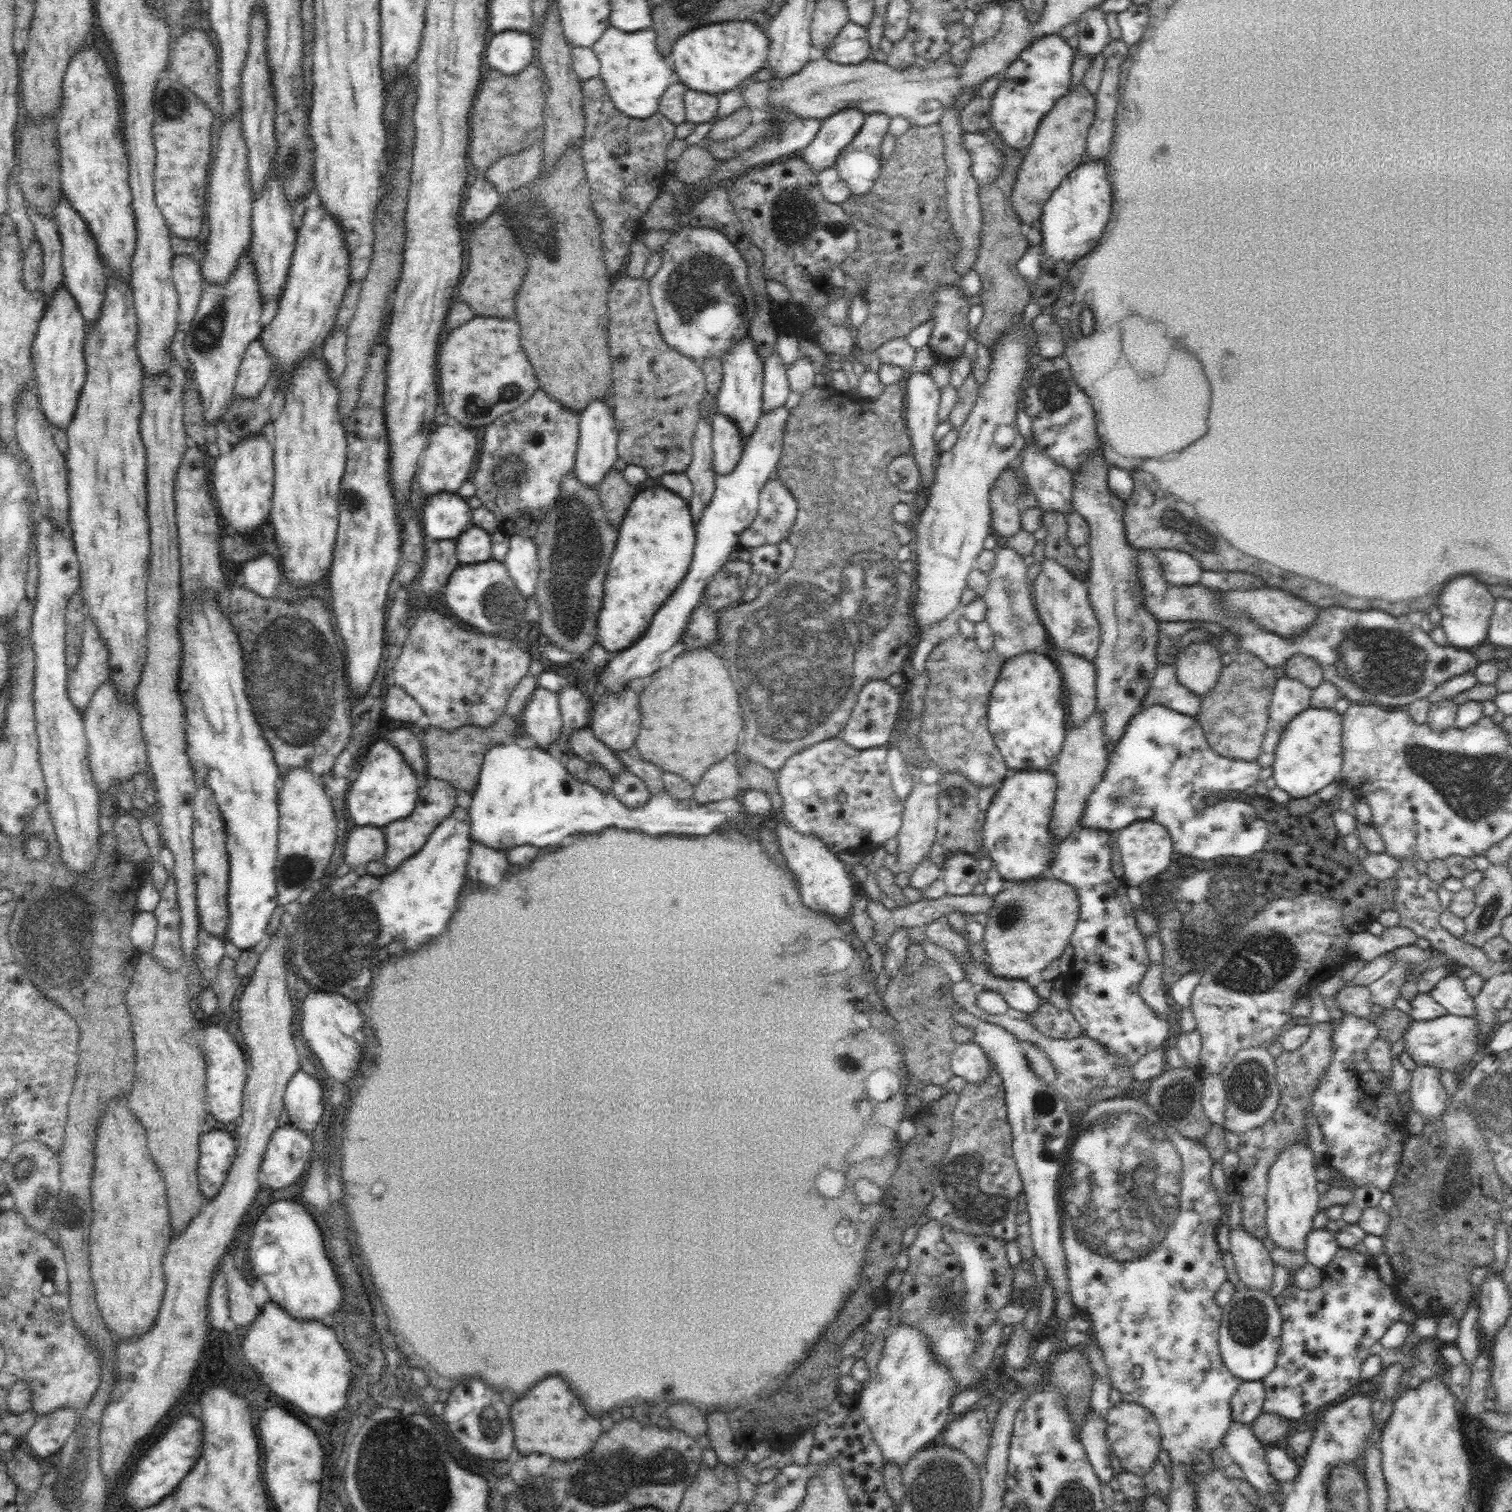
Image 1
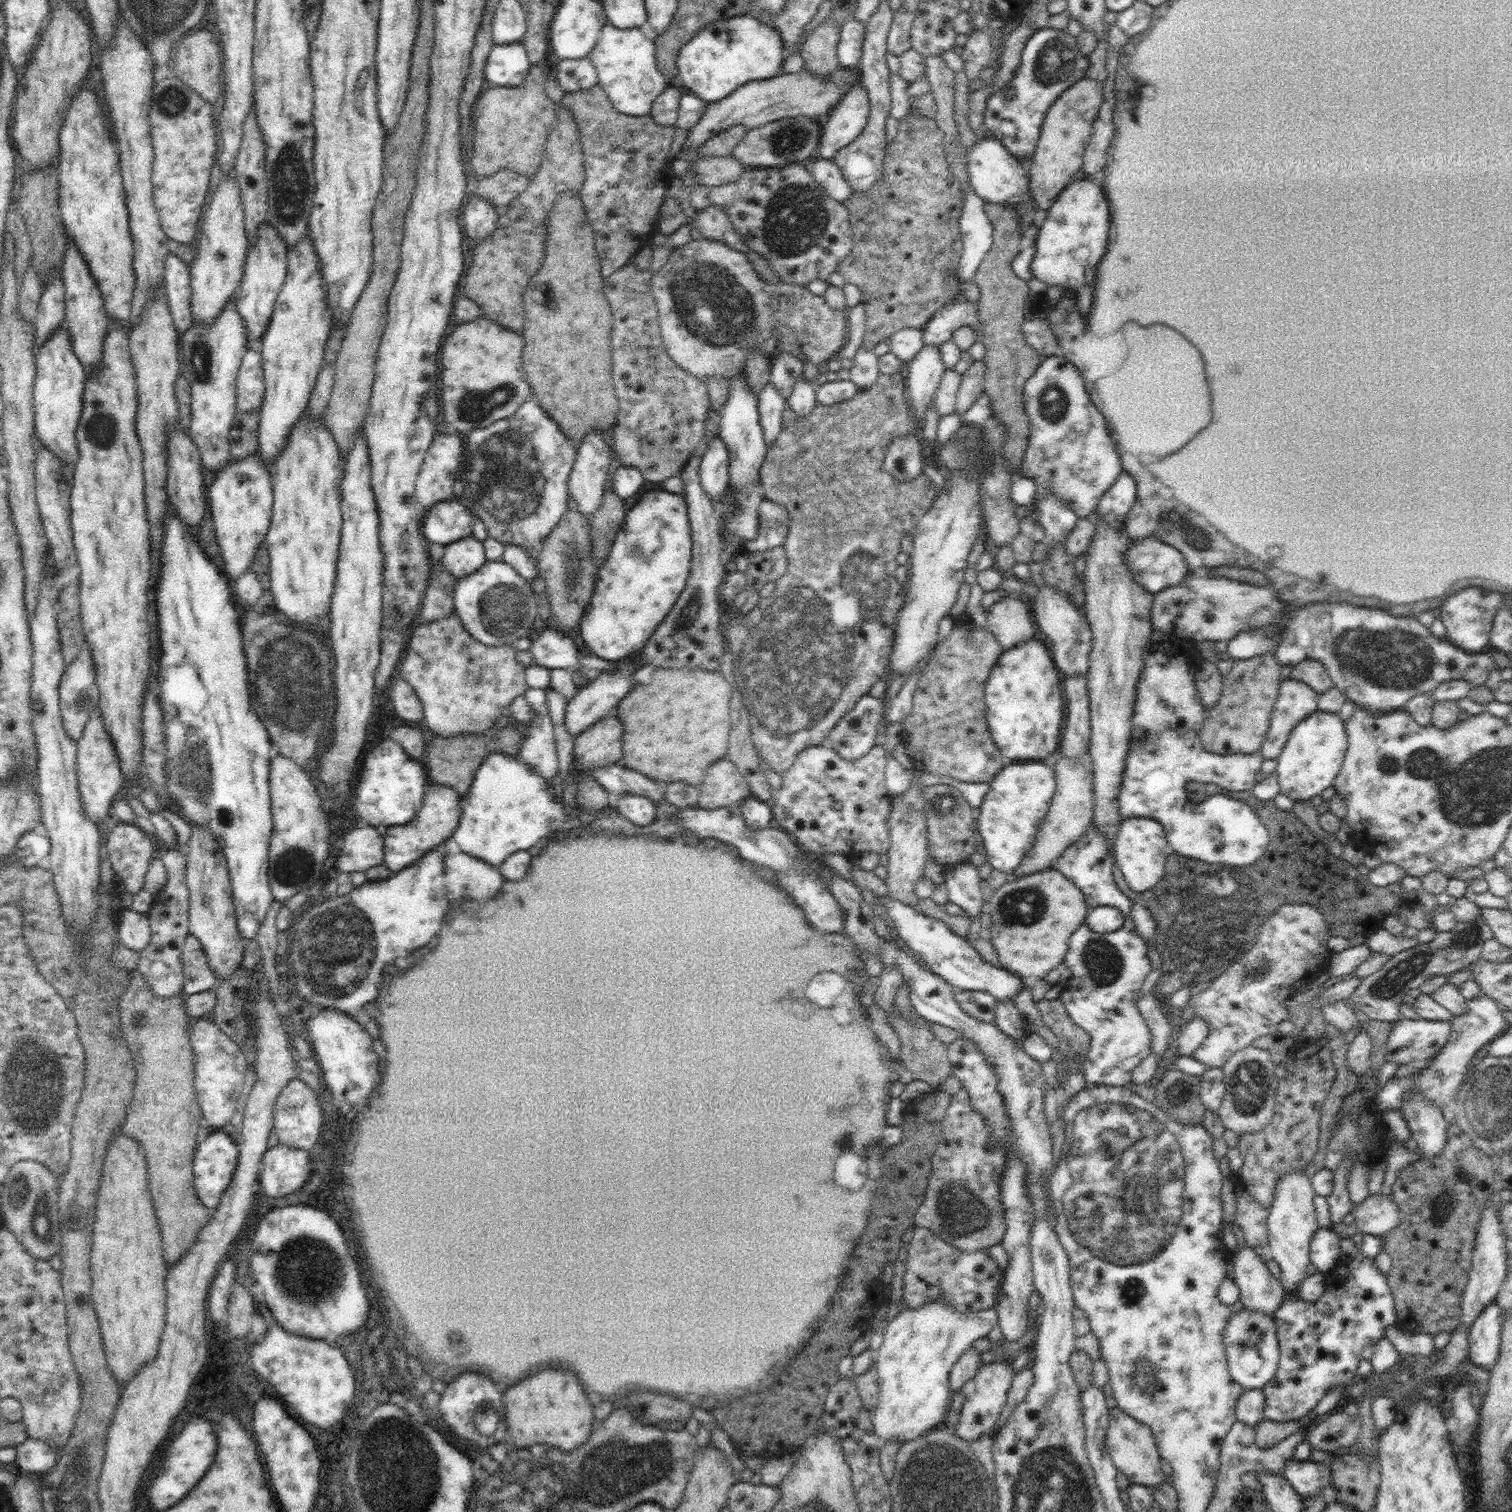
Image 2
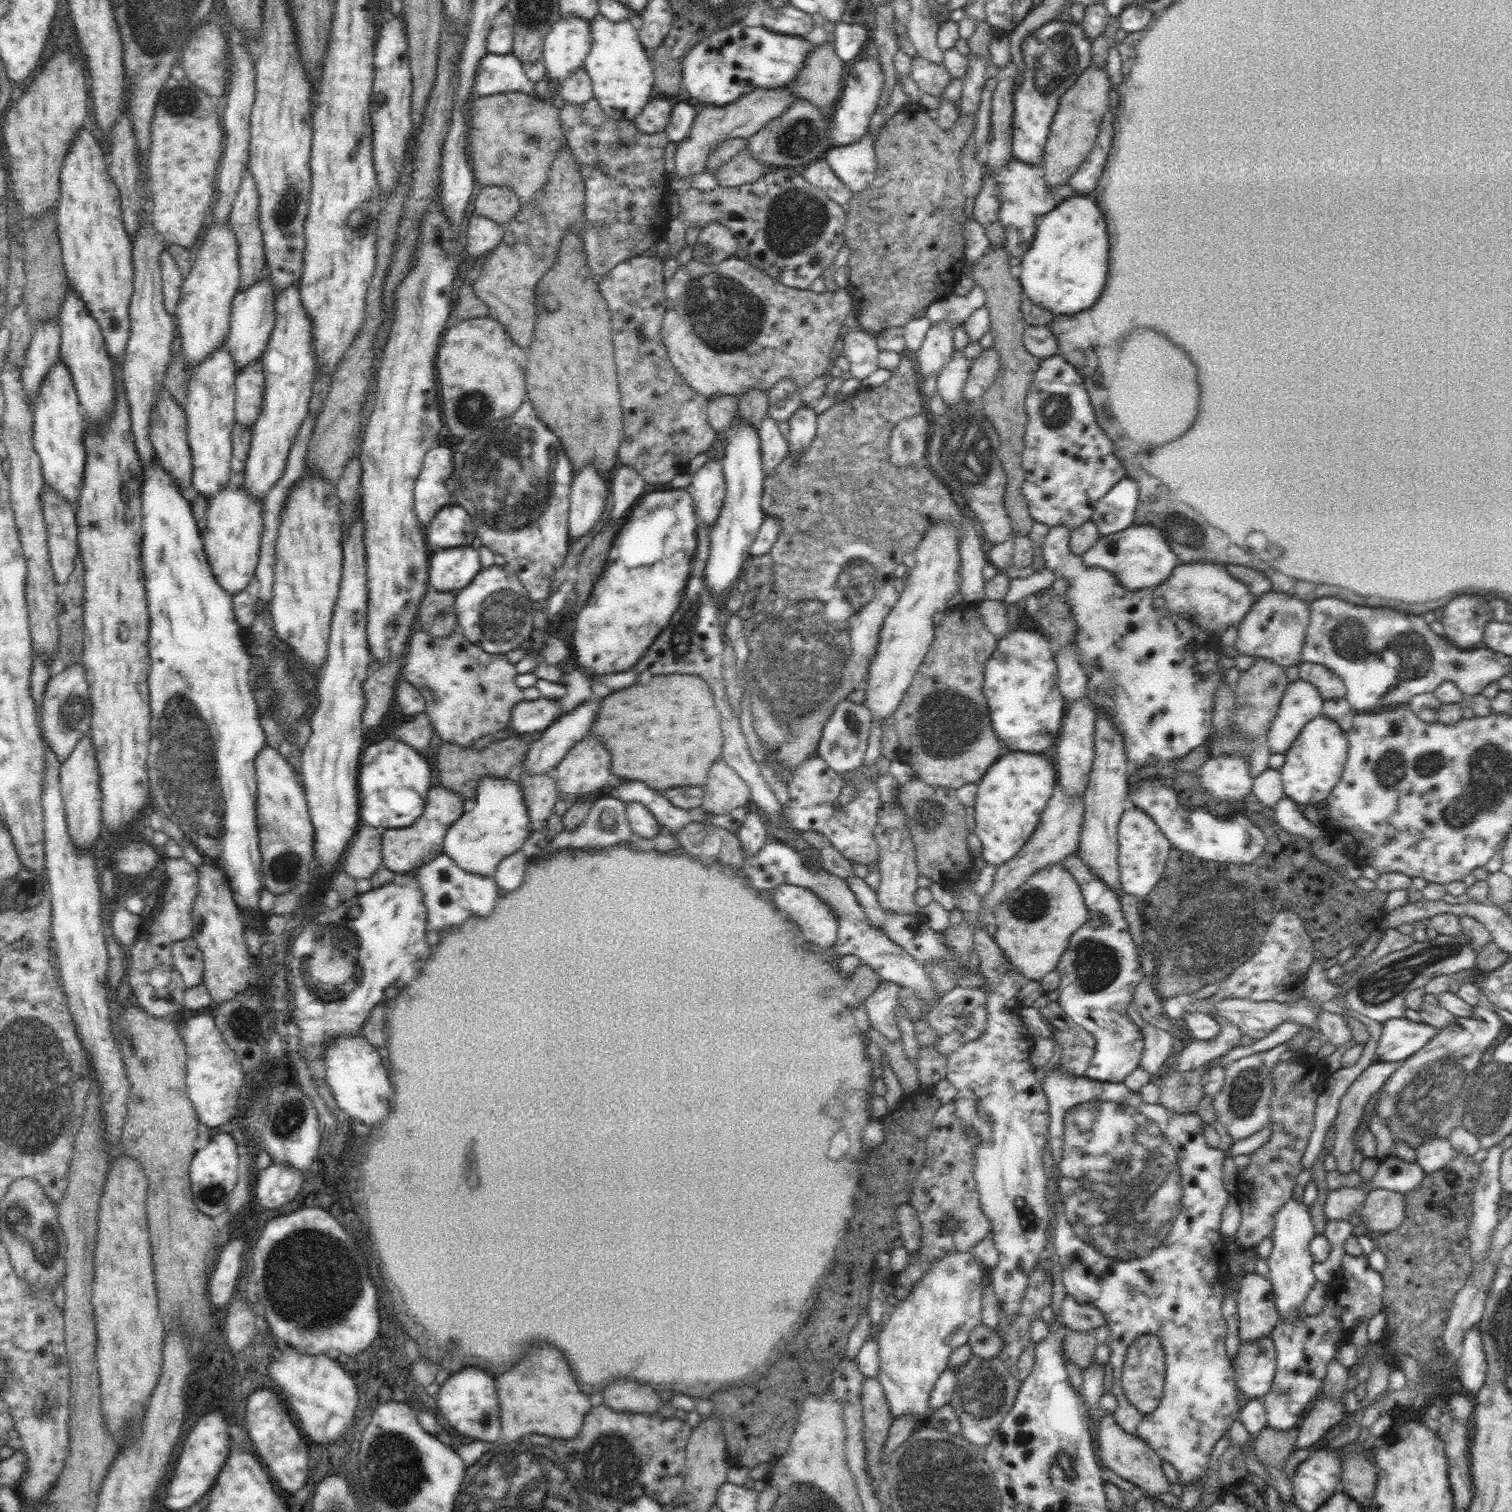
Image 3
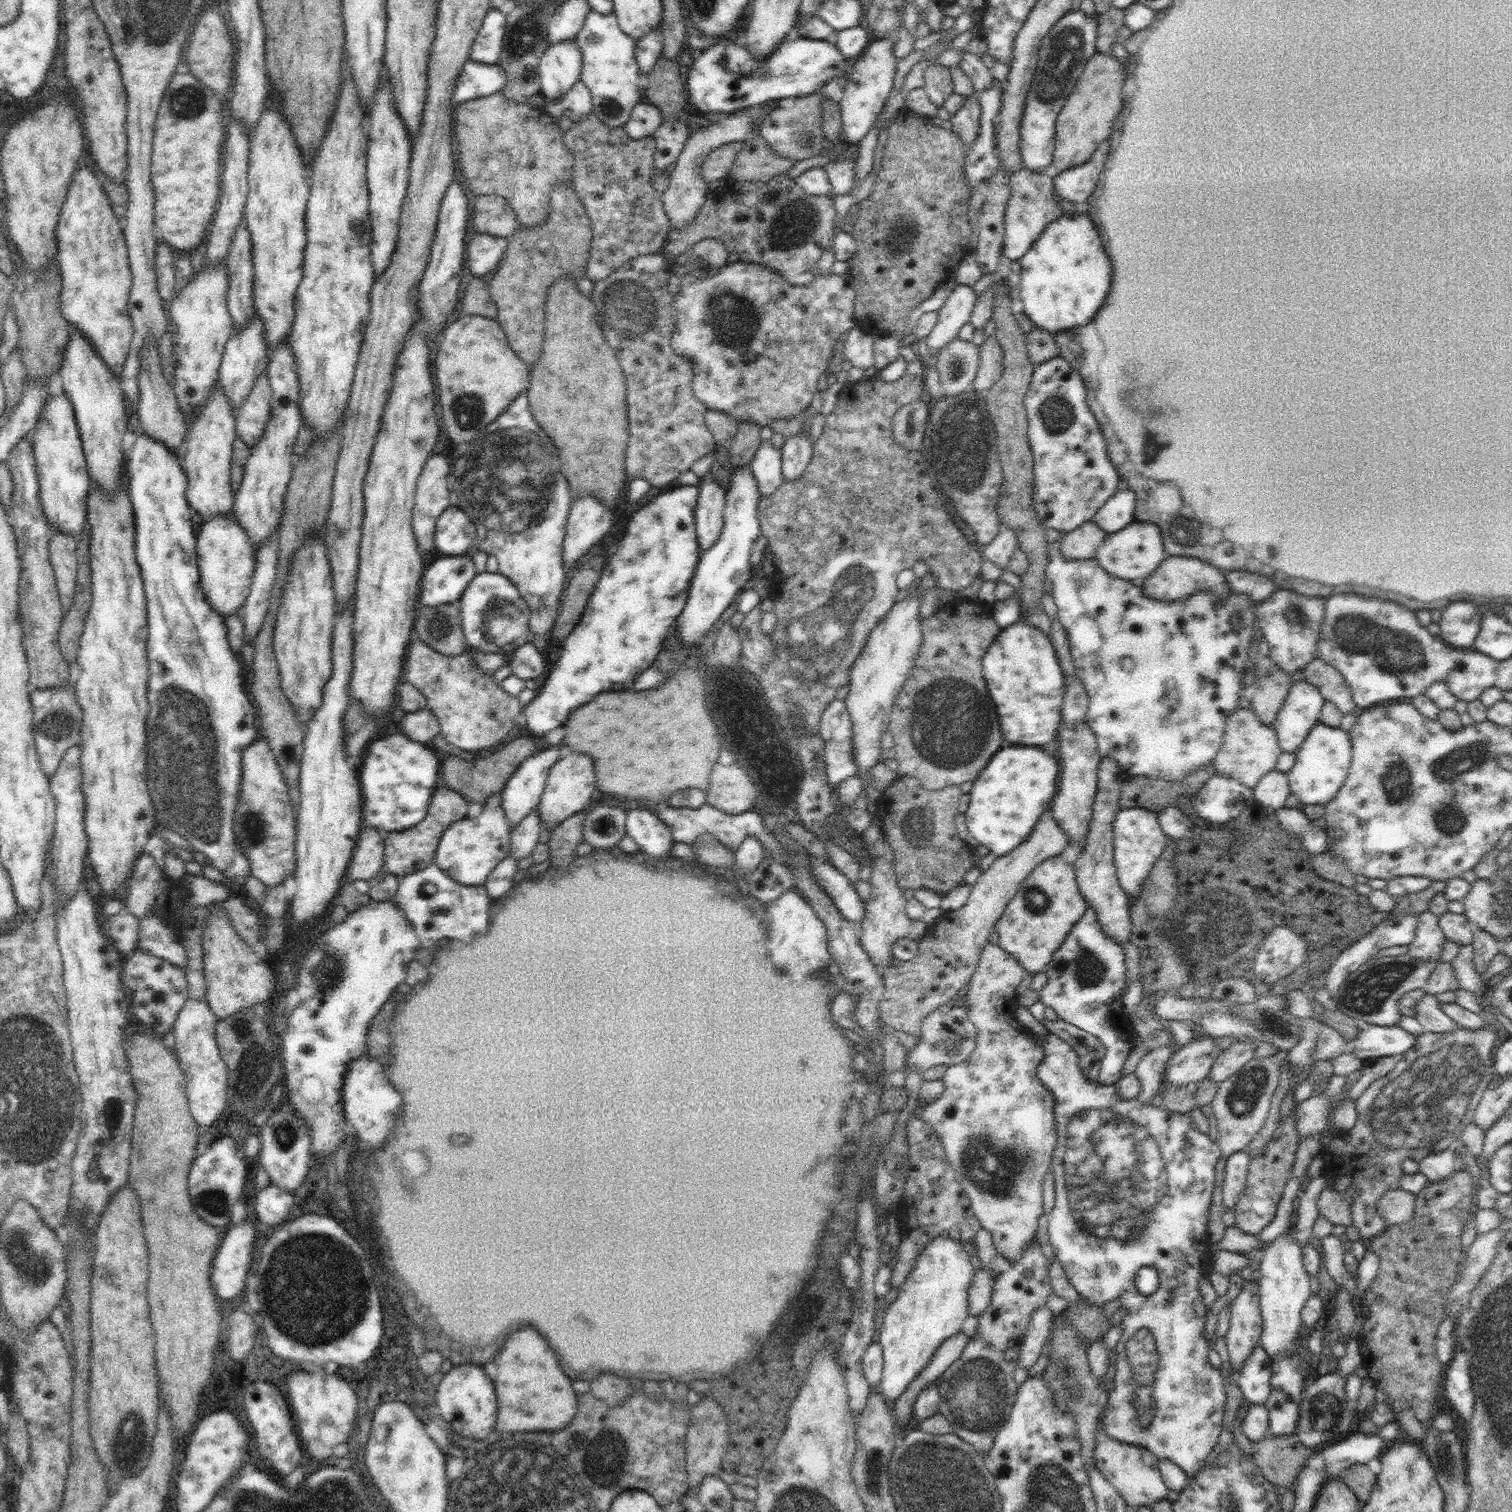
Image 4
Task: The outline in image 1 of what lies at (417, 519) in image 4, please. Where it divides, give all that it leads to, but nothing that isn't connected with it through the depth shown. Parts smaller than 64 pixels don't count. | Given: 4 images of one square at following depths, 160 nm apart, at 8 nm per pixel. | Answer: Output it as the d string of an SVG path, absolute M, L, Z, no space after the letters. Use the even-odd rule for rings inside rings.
M460 424L436 427L430 433L429 444L417 467L417 482L427 496L439 492L456 493L464 481L470 480L480 451L480 439L472 428L464 428Z

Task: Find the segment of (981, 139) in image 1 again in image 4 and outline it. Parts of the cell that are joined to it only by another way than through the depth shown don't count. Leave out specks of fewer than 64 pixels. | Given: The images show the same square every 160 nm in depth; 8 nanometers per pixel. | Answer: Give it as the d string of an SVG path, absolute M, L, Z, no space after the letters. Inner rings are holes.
M1023 167L1010 175L1009 188L1011 195L1005 208L1003 254L1009 260L1019 260L1032 248L1048 224L1058 220L1063 212L1058 201L1052 199L1054 176L1046 171L1034 172Z

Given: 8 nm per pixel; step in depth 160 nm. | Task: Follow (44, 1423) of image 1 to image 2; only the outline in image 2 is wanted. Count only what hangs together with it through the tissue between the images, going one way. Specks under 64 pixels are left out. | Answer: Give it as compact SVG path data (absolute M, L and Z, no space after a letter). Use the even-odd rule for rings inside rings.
M28 1437L16 1448L15 1463L21 1472L45 1473L53 1471L58 1460L58 1448L45 1440Z

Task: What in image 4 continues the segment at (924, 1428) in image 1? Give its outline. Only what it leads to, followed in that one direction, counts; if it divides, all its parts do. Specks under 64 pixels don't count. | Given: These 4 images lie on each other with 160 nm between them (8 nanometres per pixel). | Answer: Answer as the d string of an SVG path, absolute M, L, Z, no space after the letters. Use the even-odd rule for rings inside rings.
M944 1235L930 1239L918 1255L917 1263L898 1297L885 1311L879 1326L883 1348L883 1377L876 1389L888 1402L896 1402L908 1385L930 1362L933 1352L946 1340L960 1334L968 1313L968 1290L976 1269L964 1244Z

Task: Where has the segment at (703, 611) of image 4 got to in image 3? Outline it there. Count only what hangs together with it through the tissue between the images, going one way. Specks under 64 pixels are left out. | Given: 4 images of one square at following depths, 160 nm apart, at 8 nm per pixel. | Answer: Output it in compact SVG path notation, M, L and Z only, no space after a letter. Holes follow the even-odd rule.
M737 416L727 430L726 442L726 454L721 460L725 478L725 499L716 524L709 530L709 555L704 569L708 591L716 598L725 590L736 586L743 576L743 567L751 557L750 547L765 519L761 507L765 472L757 430Z

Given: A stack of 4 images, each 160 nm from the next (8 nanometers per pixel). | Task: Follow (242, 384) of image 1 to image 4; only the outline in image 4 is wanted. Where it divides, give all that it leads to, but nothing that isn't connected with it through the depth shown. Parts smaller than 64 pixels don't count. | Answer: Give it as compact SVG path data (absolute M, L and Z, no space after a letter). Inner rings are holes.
M263 373L254 384L244 404L239 410L234 410L235 431L250 448L256 446L268 421L271 419L272 388L267 375Z

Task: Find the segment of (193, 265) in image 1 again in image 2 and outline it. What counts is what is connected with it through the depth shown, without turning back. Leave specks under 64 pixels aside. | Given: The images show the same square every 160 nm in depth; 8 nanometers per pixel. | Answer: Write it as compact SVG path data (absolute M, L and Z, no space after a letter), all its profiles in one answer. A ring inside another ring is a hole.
M174 253L165 256L165 298L176 326L176 332L181 336L190 330L193 324L190 297L192 294L191 276L188 266Z

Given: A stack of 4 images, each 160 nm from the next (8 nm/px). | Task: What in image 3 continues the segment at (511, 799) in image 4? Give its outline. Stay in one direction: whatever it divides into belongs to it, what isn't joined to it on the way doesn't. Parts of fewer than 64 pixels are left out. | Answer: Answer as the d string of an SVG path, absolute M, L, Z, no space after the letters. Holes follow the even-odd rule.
M600 702L594 704L581 704L575 709L564 713L560 718L554 721L545 731L541 733L540 739L529 745L529 752L522 765L522 779L519 781L522 785L525 774L545 774L555 770L558 763L570 752L570 749L588 734L590 726L596 720L596 712L598 712Z

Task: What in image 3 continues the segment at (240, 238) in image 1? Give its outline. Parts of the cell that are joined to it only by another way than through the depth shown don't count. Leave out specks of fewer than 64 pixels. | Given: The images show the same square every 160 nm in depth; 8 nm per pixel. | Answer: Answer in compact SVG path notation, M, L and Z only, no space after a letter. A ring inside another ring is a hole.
M229 220L210 224L210 229L201 235L197 246L190 274L181 284L178 308L174 314L187 371L192 371L225 343L230 329L232 301L240 282L238 243Z

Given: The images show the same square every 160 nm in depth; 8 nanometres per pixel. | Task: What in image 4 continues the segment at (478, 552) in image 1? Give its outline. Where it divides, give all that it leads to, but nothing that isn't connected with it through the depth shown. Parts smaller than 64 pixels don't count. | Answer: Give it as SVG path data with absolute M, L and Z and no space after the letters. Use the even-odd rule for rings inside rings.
M465 554L444 555L434 560L423 570L419 603L457 605L476 573L473 560Z

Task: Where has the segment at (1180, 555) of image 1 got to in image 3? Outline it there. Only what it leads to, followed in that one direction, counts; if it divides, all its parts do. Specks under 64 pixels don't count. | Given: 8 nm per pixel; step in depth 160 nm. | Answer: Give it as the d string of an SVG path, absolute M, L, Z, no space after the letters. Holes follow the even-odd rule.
M1130 525L1124 530L1101 535L1082 554L1082 558L1084 564L1089 567L1097 566L1109 570L1121 585L1133 591L1148 587L1156 588L1170 576L1176 565L1181 564L1160 528L1152 525ZM1045 566L1042 570L1030 573L1027 577L1012 579L1009 581L1008 593L1002 602L1004 604L1017 603L1023 598L1034 595L1042 588L1050 588L1056 578L1055 572Z

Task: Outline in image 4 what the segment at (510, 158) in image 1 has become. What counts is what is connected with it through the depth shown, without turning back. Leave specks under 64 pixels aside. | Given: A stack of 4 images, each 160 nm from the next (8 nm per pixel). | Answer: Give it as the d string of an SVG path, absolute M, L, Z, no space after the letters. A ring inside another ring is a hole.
M490 193L477 197L472 226L475 232L500 236L512 242L518 227L516 213L503 196Z

